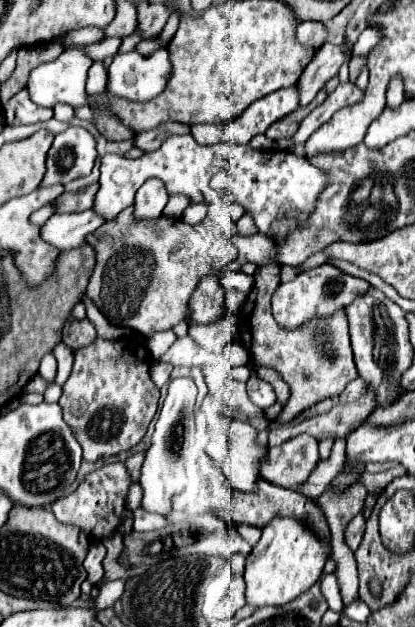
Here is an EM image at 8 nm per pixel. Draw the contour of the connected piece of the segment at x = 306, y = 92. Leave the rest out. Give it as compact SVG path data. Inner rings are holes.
M324 44L324 48L318 50L318 54L314 56L314 60L308 64L308 68L298 80L298 100L300 100L298 106L310 104L316 92L322 90L330 78L338 76L338 70L346 60L346 54L348 56L352 54L350 44L342 44L342 46Z

